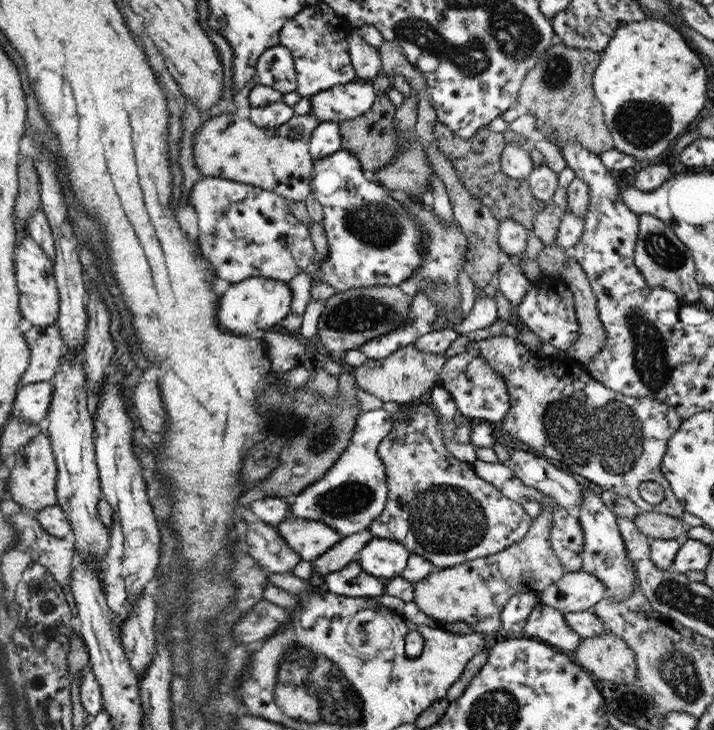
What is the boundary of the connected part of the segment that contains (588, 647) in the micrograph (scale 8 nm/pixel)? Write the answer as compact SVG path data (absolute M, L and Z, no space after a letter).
M607 628L603 634L581 638L572 658L583 667L593 678L629 684L635 682L635 657L627 643Z

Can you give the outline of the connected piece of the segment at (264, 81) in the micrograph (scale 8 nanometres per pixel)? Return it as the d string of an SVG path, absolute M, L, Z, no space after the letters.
M279 44L265 49L256 60L257 84L270 86L282 96L296 90L291 52Z

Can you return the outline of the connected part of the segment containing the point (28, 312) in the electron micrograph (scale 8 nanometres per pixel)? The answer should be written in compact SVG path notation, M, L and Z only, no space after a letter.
M24 235L13 250L14 275L19 294L19 311L32 327L52 326L58 317L58 290L52 261L29 235Z

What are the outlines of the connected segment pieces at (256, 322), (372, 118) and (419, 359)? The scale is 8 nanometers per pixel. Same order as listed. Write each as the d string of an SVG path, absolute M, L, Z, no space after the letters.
M249 277L230 283L218 300L215 314L218 326L236 336L255 336L284 320L291 311L292 293L285 281L265 277Z
M387 92L378 94L371 104L371 108L355 118L344 120L338 123L338 130L341 137L341 149L349 151L353 157L359 160L359 165L366 175L373 175L375 170L387 166L393 156L397 154L401 141L393 130L393 116L395 106L391 103Z
M409 344L393 351L387 358L366 359L353 370L357 388L367 394L373 394L382 402L393 402L398 407L416 404L423 393L436 385L436 377L441 373L445 362L444 352L429 354Z

